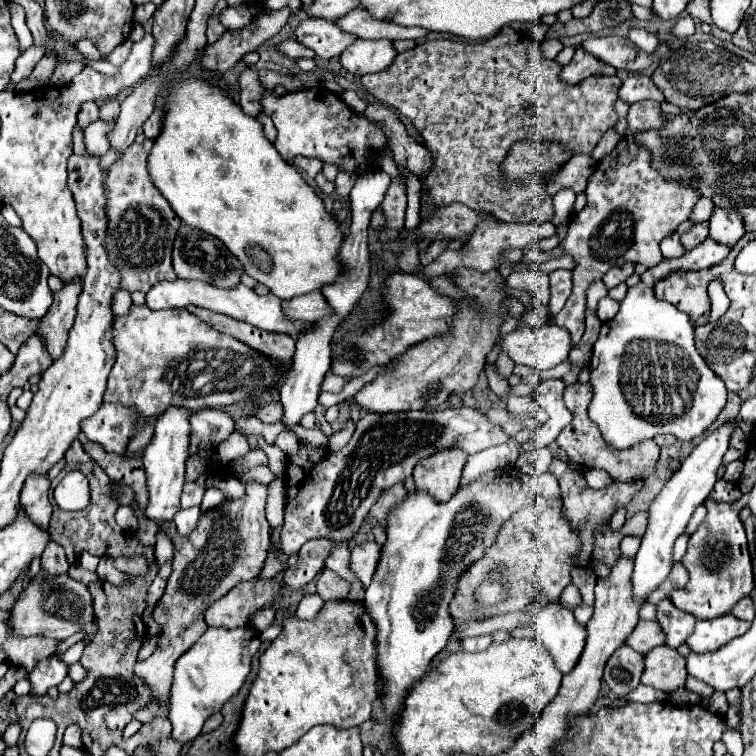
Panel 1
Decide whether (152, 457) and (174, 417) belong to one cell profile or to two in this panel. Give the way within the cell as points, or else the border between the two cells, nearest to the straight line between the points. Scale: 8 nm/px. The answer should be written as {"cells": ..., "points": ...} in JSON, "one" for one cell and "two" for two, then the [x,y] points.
{"cells":"one","points":[[160,434]]}

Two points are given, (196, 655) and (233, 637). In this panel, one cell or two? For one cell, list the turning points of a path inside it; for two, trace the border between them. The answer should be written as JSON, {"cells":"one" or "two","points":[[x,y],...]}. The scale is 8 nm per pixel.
{"cells":"one","points":[[214,645]]}

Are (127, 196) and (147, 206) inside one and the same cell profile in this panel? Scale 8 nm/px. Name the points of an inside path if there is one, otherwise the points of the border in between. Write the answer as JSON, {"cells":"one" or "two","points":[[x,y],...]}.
{"cells":"one","points":[[139,197]]}

